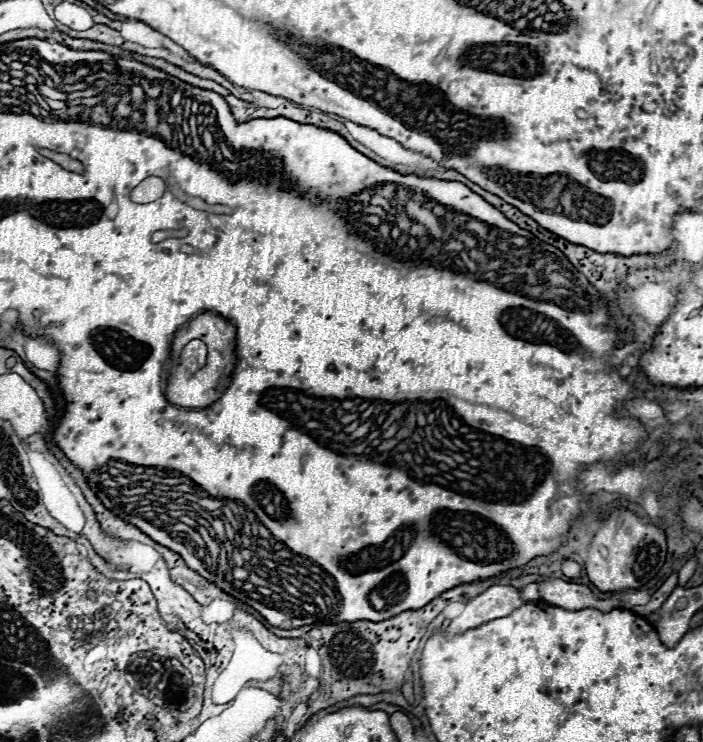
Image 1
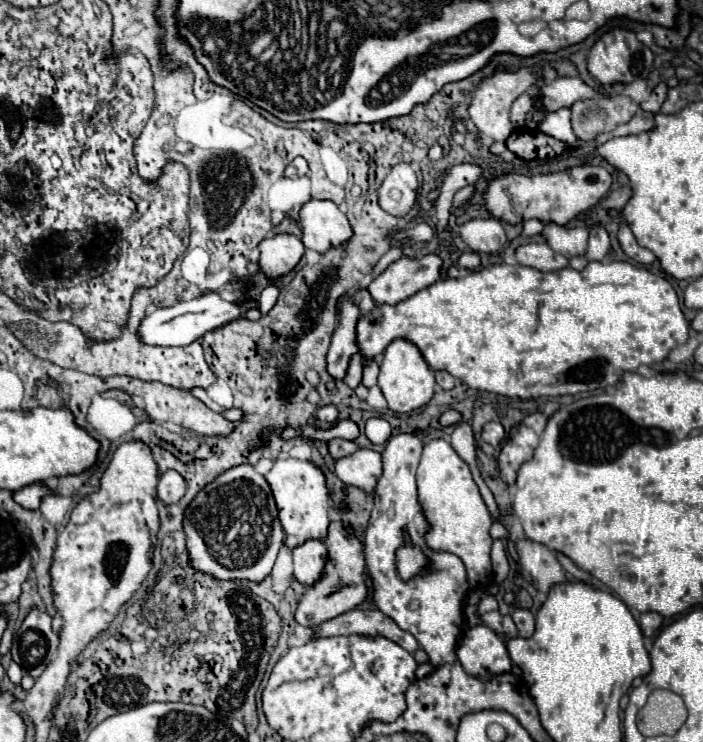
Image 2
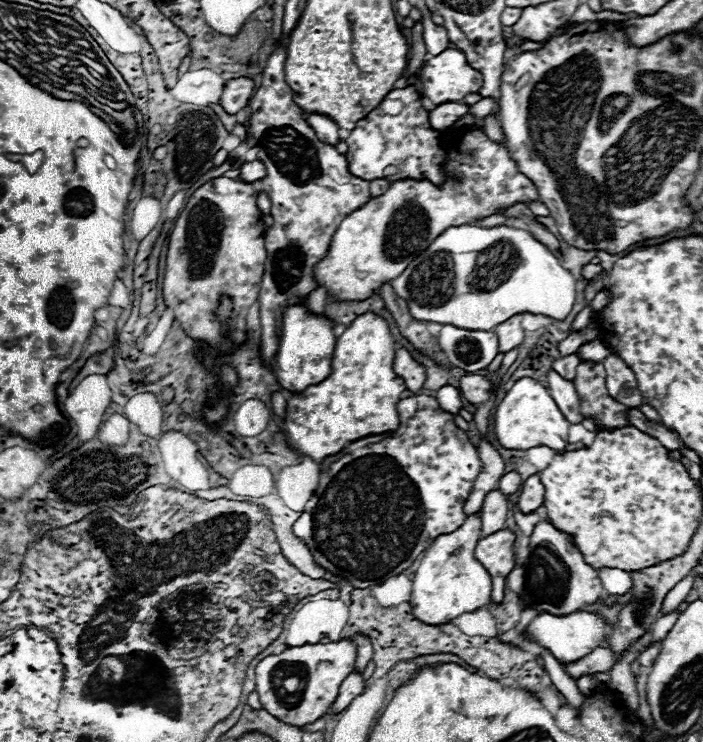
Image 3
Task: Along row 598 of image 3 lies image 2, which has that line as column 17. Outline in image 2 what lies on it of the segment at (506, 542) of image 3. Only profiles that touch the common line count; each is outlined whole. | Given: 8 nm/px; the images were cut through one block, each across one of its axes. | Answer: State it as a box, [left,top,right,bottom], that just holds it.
[14,484,48,510]

